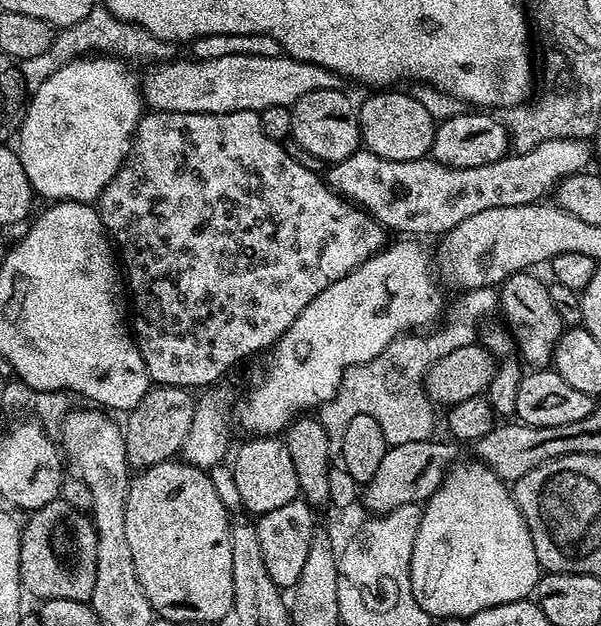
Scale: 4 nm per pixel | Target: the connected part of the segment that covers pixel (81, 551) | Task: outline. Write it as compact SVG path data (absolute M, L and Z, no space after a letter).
M61 497L53 499L48 505L33 512L30 519L21 528L20 541L20 582L27 596L35 595L38 601L43 599L67 599L85 603L96 589L96 529L94 520L85 511L78 511L68 505Z

